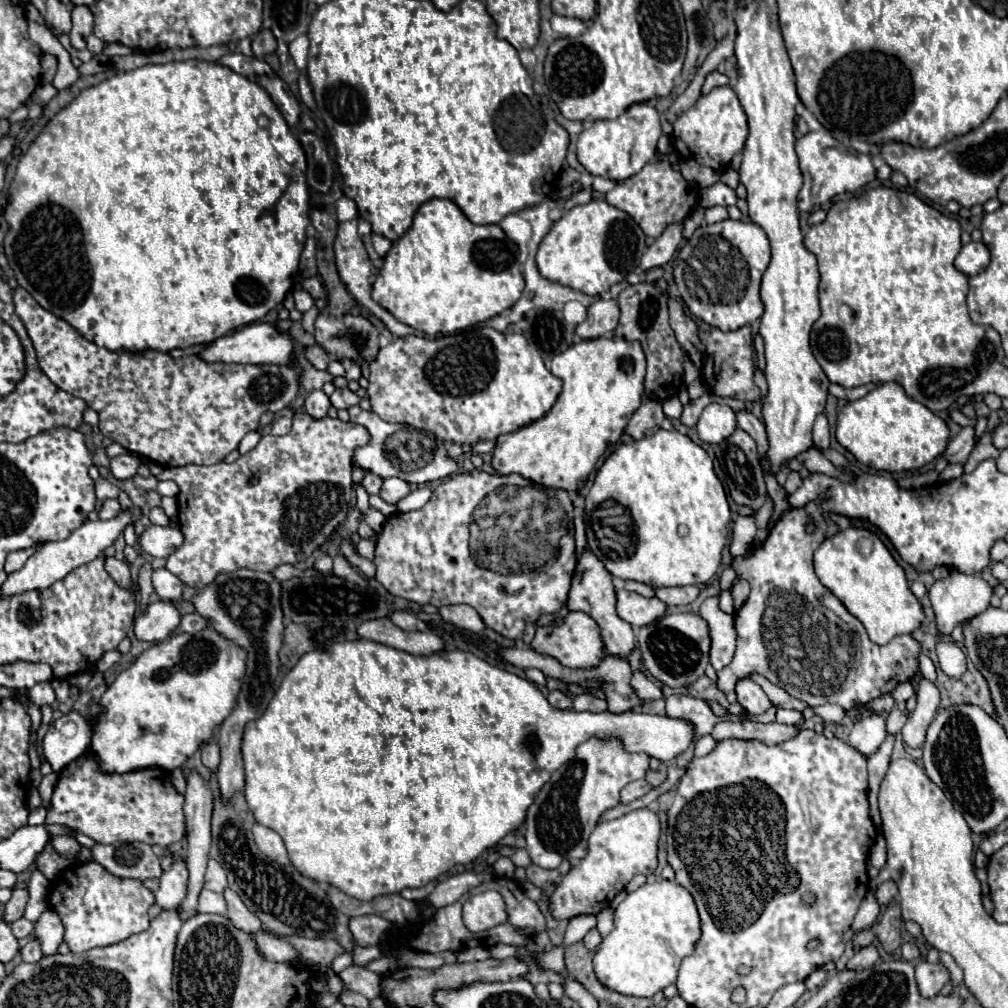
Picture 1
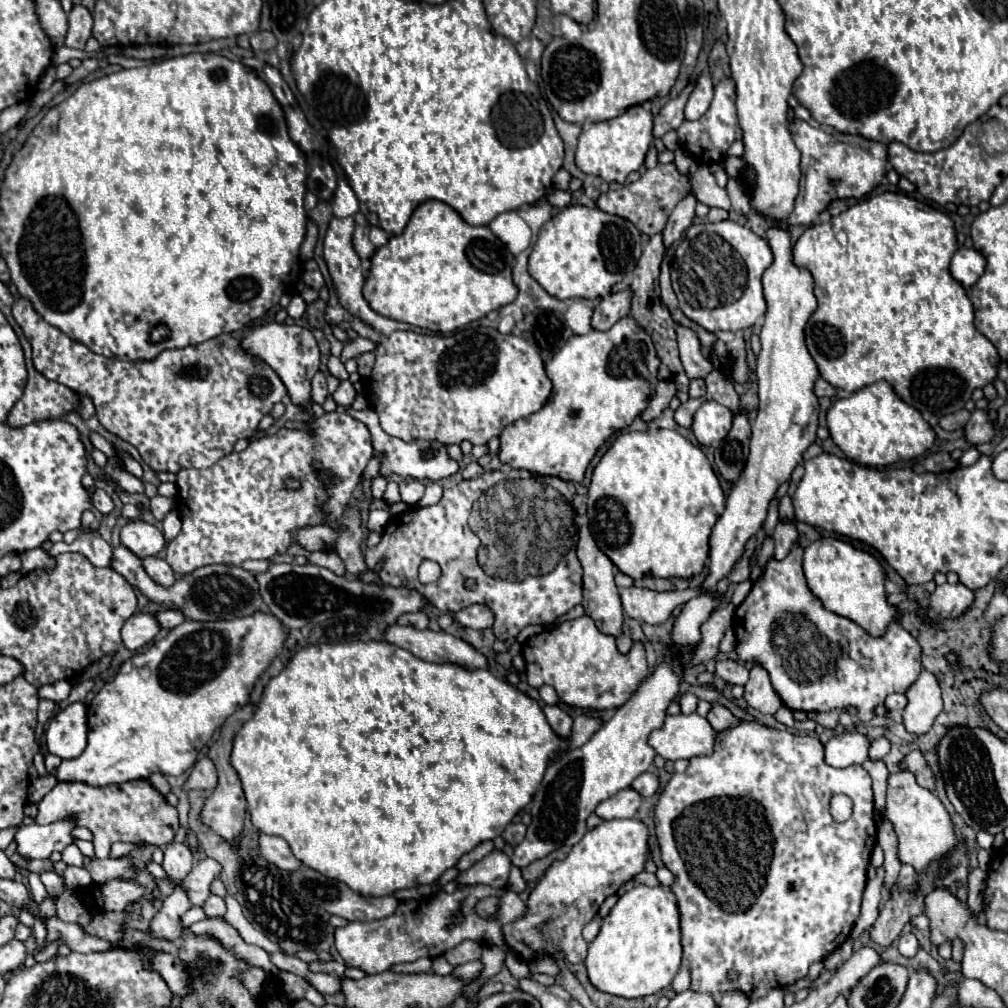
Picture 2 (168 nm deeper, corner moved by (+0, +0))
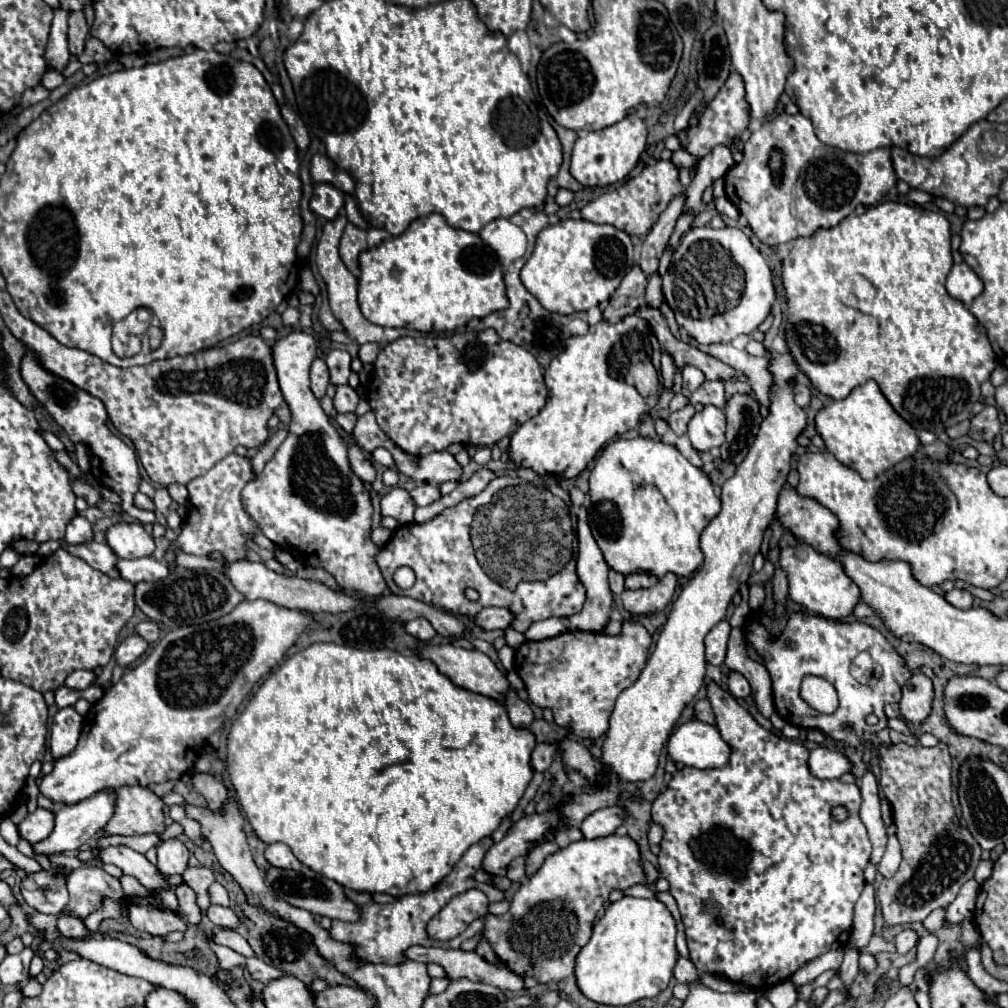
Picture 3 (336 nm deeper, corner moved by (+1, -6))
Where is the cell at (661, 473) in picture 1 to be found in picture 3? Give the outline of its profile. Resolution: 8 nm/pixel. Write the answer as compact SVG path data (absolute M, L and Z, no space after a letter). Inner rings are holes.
M624 439L609 443L595 463L589 479L589 525L593 537L603 551L607 565L623 575L647 571L657 577L671 571L677 577L689 577L703 563L703 551L699 547L699 537L707 523L719 513L721 501L713 491L709 477L691 465L675 447L651 439Z

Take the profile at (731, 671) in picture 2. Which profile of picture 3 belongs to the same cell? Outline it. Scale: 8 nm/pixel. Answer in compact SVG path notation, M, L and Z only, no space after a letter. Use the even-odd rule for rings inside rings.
M730 671L727 676L727 685L729 685L729 693L737 699L745 699L751 694L749 682L743 675L735 671Z

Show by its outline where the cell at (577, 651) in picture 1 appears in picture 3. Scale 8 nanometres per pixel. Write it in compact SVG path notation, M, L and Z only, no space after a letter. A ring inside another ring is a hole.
M625 619L621 633L615 637L605 633L567 631L543 641L525 641L515 651L515 669L527 687L531 703L535 703L541 709L549 707L559 727L567 727L581 739L599 739L609 729L609 717L615 699L623 689L631 687L637 681L639 673L643 671L645 661L649 657L649 647L651 647L651 635L647 633L647 629L631 619Z

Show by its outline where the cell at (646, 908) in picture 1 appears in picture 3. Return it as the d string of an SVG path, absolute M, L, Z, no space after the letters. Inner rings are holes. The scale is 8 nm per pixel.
M625 895L595 921L589 943L575 959L575 979L579 991L595 1003L629 1005L661 993L673 975L675 961L675 921L669 909L659 899Z

